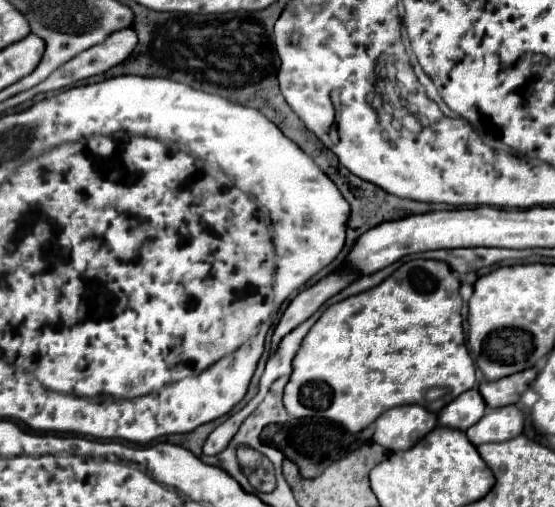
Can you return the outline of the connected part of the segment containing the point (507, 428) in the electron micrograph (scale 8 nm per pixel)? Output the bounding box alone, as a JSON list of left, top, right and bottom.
[467,404,523,446]

